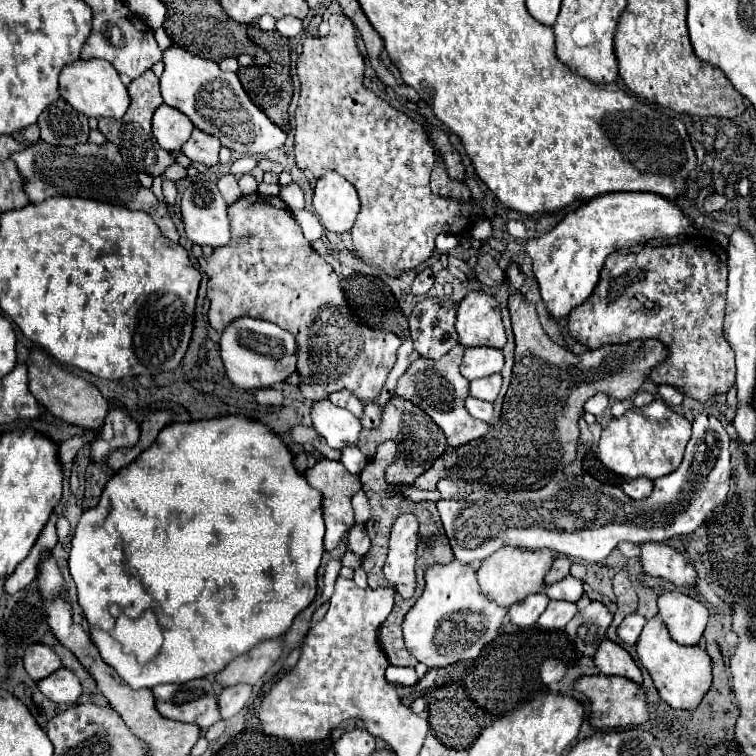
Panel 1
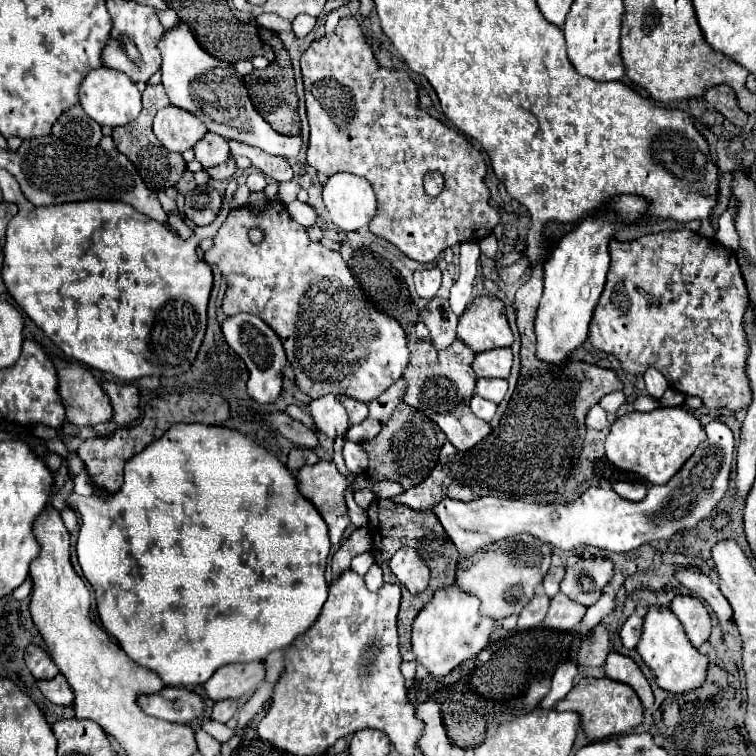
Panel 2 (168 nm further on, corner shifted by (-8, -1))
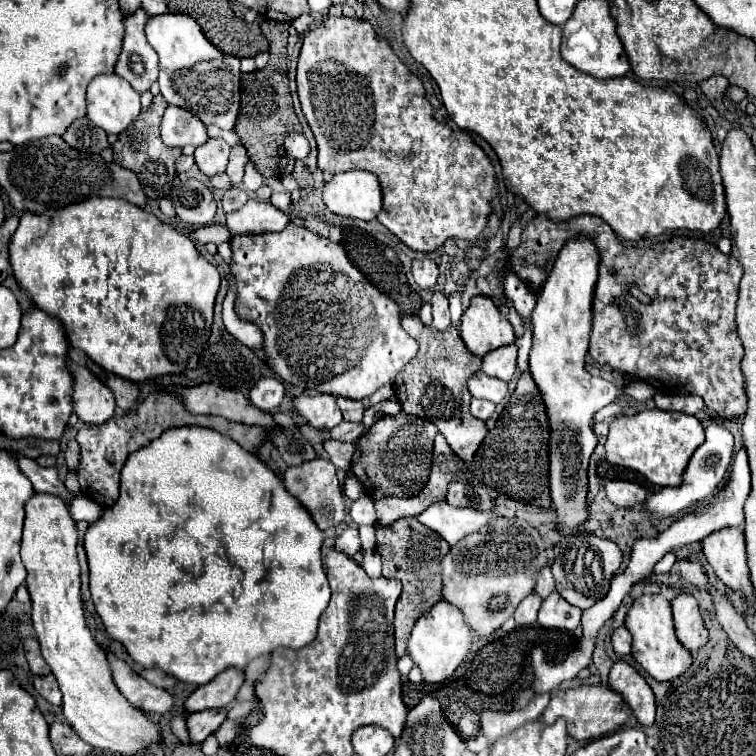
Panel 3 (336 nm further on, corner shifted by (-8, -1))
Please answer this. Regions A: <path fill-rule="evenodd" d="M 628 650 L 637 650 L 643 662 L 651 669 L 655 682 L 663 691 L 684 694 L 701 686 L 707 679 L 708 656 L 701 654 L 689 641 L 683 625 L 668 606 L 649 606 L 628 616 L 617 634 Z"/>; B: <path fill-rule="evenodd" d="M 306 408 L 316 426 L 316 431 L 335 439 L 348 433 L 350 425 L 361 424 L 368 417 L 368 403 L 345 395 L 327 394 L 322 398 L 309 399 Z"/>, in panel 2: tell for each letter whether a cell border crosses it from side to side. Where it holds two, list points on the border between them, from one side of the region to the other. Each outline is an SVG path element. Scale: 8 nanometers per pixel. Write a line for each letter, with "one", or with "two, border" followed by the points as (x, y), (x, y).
A: two, border (642, 611), (642, 628), (634, 648)
B: two, border (338, 395), (337, 397), (347, 414), (347, 420), (350, 424)

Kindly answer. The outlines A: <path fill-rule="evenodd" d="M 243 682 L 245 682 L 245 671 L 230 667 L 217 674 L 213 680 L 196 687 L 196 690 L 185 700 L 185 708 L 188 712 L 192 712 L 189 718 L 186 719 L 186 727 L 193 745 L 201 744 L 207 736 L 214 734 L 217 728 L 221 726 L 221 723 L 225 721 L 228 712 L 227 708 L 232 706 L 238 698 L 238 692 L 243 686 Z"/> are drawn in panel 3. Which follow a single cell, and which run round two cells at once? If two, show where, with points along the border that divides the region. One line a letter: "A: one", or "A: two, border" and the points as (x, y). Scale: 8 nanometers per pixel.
A: two, border (226, 708), (211, 707), (192, 713)

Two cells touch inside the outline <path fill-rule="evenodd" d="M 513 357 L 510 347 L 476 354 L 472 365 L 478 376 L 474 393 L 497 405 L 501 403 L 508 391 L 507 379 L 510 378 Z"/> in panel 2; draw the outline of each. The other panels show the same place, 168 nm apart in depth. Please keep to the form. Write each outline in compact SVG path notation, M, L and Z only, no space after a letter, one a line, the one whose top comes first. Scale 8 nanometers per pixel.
M494 348L476 354L472 365L475 375L482 378L510 378L513 362L512 348Z
M478 377L474 393L495 404L502 402L508 391L507 379Z

